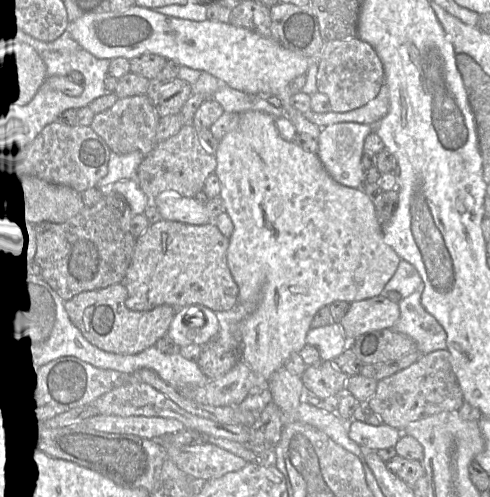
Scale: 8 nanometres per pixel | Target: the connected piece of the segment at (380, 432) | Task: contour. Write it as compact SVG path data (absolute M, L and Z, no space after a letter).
M351 420L348 424L348 436L360 447L372 450L395 447L402 431L386 424L373 426L367 422Z

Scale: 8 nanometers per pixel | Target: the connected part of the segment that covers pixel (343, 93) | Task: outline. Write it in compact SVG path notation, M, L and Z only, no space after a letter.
M359 37L325 41L318 56L316 85L329 98L331 111L348 112L374 99L385 81L383 64L374 48Z

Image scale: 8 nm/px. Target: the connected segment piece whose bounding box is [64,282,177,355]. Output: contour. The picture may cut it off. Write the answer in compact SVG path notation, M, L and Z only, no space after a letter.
M115 283L105 288L83 291L68 301L64 308L71 322L82 335L99 349L116 354L136 354L153 345L169 329L174 307L160 305L151 310L133 311L126 307L127 288L124 283Z

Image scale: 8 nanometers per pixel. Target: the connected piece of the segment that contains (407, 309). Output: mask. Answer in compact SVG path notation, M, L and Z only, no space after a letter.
M422 282L409 296L399 302L400 317L393 328L410 336L417 345L417 351L427 354L447 349L447 333L437 319L423 307L421 296Z

